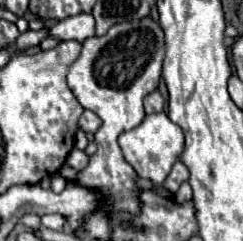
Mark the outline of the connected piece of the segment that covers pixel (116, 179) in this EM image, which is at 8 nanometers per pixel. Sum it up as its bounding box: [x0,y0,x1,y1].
[67,17,165,211]

